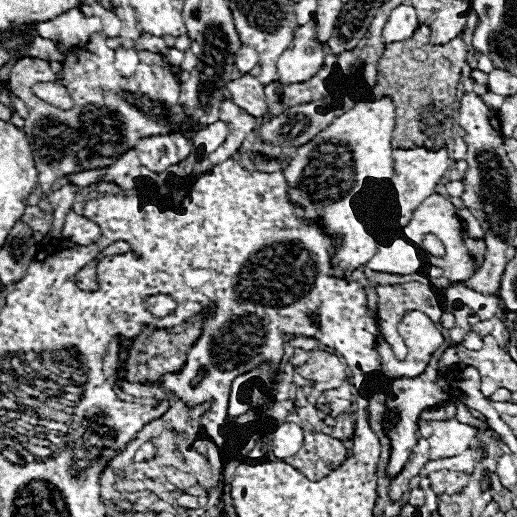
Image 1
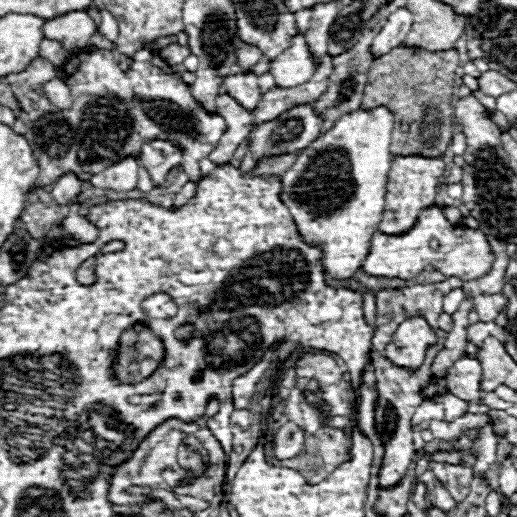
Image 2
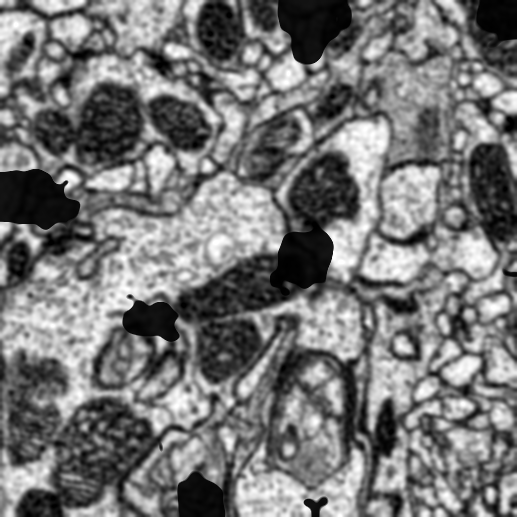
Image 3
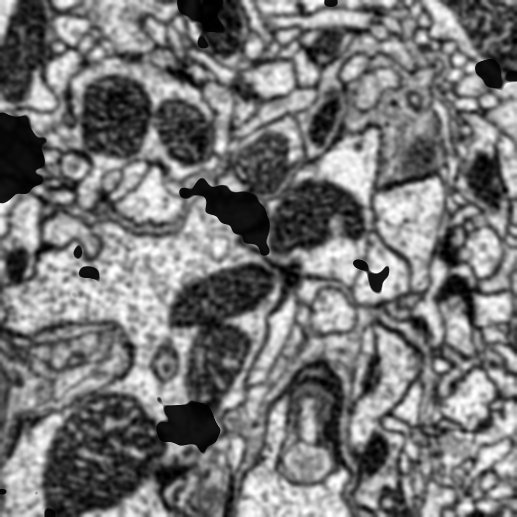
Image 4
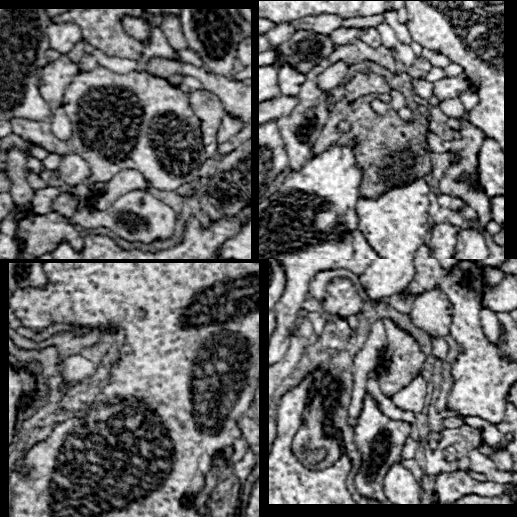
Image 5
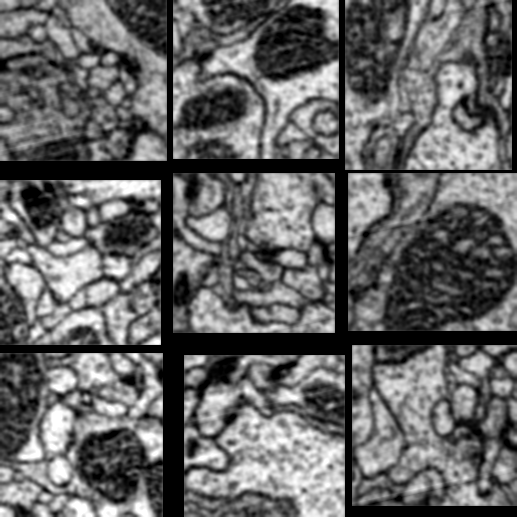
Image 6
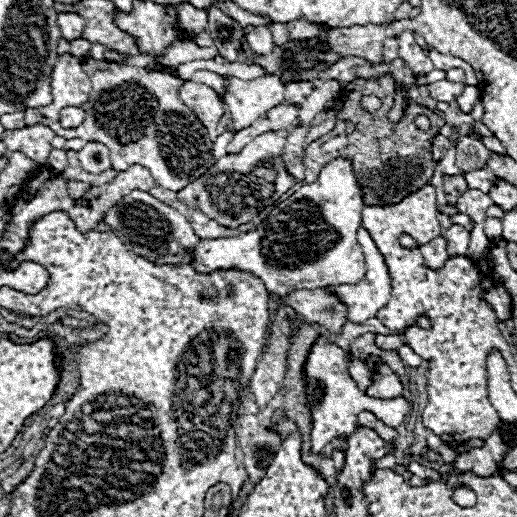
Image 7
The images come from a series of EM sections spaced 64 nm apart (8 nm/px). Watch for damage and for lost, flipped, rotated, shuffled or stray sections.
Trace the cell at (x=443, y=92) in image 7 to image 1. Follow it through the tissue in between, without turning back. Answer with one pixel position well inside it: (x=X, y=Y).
(x=501, y=82)

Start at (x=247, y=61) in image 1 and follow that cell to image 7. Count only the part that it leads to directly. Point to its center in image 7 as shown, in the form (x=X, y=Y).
(x=261, y=41)

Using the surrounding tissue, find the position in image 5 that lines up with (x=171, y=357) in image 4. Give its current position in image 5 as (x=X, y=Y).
(x=179, y=361)

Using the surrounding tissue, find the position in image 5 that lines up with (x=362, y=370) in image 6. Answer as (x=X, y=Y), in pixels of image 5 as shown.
(x=342, y=210)

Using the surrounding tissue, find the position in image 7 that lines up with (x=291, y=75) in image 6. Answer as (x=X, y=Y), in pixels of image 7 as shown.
(x=297, y=261)

